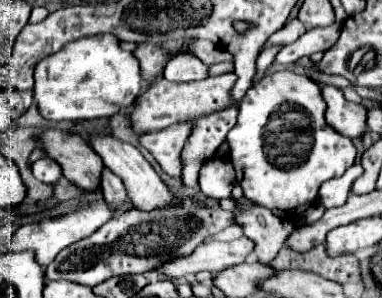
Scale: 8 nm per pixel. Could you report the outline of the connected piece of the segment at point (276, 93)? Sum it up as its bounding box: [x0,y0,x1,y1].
[226,69,356,221]

